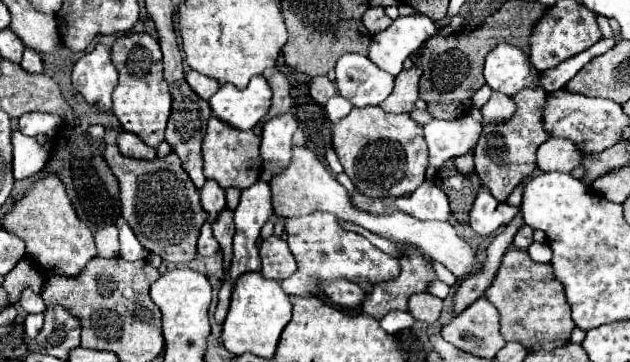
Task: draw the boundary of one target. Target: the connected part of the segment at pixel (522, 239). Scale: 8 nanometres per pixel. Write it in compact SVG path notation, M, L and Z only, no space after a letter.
M523 225L519 231L517 231L517 235L515 235L515 239L513 239L513 245L517 247L517 249L521 249L521 251L527 251L527 247L533 243L533 229L529 227L529 225Z

